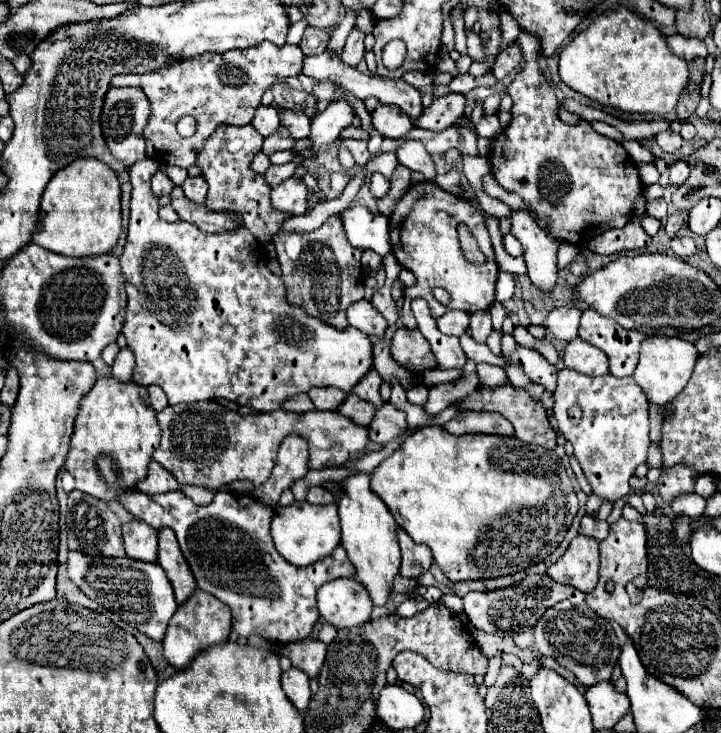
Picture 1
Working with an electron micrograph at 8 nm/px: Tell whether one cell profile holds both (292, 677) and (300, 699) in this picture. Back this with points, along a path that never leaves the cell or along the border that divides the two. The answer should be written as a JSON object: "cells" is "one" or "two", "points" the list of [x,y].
{"cells":"one","points":[[300,687]]}

